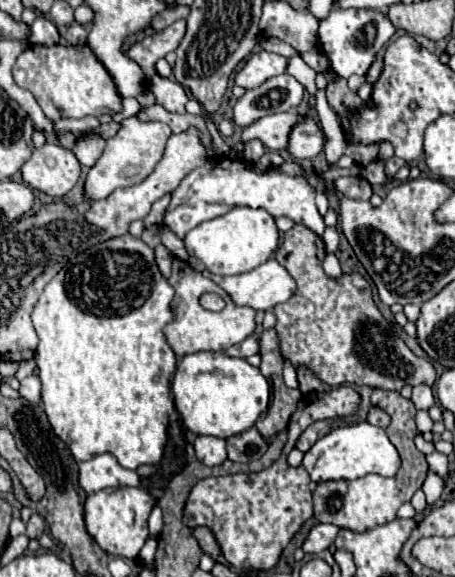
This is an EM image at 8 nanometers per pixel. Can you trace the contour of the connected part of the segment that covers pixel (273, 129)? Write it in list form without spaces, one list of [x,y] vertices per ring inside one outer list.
[[[294,112],[264,116],[244,128],[242,142],[260,140],[268,150],[280,152],[288,144],[288,130],[292,130],[292,126],[296,124],[296,118],[298,118],[298,114],[294,114]]]

